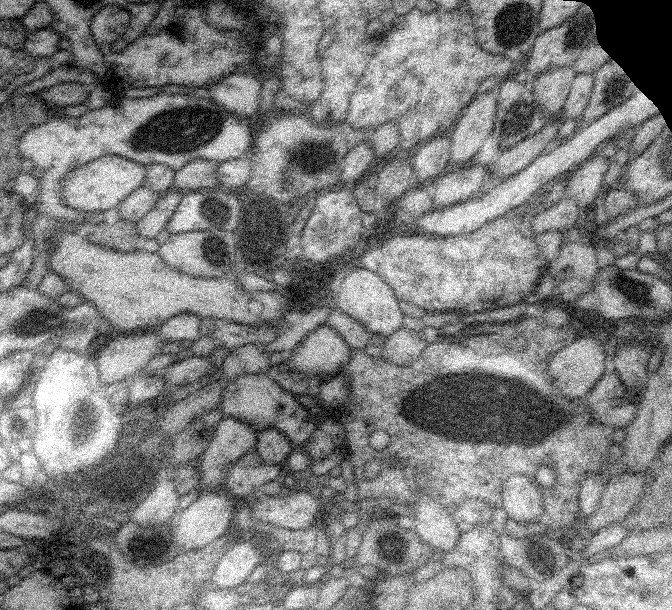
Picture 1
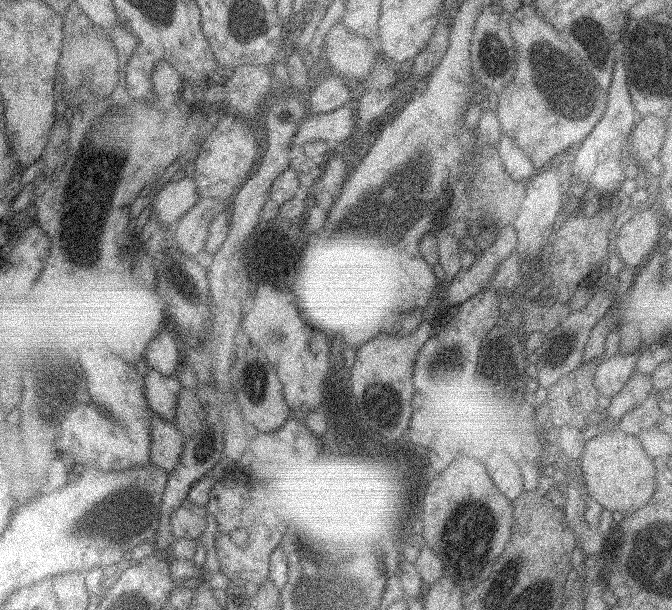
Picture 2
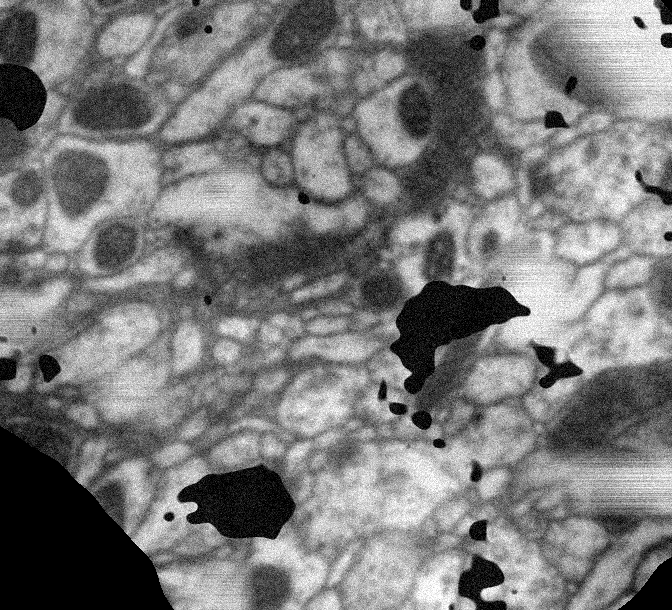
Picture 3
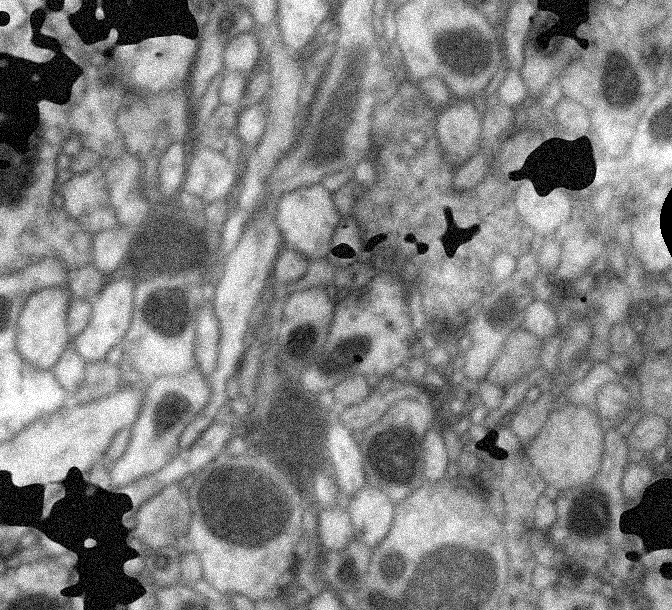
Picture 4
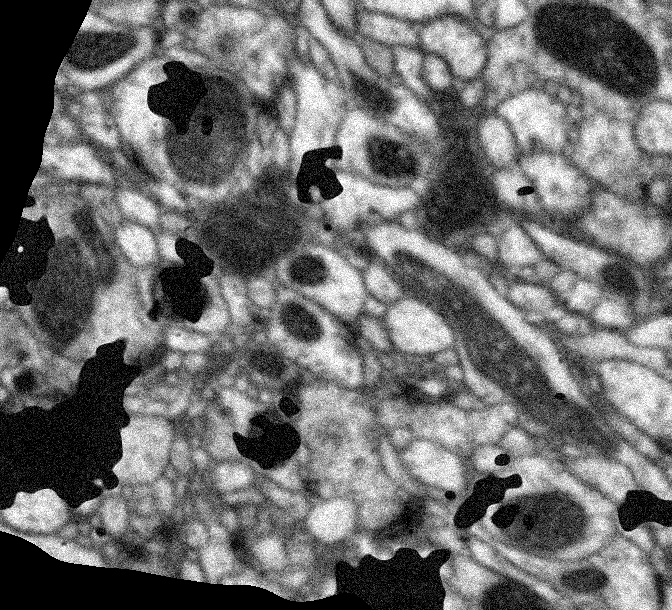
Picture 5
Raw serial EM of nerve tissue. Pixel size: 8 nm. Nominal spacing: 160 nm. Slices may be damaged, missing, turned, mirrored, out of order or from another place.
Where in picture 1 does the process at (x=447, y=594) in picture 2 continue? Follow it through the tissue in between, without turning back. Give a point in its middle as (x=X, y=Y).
(x=206, y=518)

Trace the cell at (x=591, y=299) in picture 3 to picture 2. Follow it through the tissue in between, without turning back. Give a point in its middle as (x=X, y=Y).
(x=160, y=390)

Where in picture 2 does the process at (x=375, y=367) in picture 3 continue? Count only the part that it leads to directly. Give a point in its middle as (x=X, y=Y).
(x=191, y=229)

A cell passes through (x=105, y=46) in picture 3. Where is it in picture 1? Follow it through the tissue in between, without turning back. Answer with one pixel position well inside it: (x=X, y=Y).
(x=521, y=500)

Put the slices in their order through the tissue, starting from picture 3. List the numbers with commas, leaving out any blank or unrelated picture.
3, 2, 5, 4, 1

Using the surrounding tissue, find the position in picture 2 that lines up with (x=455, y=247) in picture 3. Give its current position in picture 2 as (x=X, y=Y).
(x=280, y=360)

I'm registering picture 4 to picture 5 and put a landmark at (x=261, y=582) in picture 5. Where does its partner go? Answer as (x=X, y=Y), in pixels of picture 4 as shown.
(x=630, y=247)

